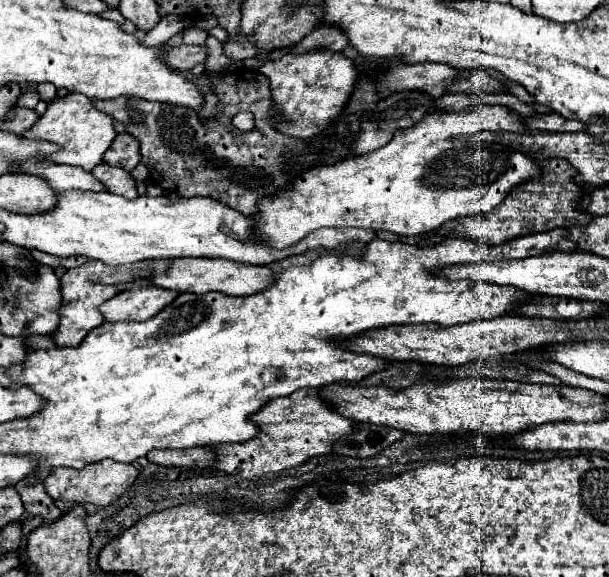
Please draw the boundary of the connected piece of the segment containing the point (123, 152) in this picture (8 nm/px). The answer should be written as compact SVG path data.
M127 132L119 134L113 144L109 146L109 150L103 154L103 162L109 166L119 166L123 170L133 170L139 164L139 142L129 136Z

